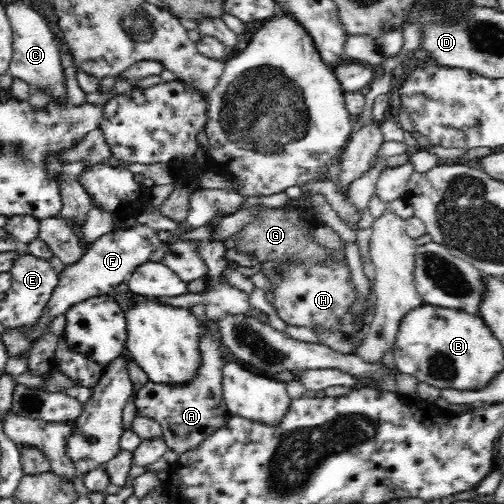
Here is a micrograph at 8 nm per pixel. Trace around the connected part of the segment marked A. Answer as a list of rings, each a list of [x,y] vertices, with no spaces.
[[[204,334],[197,339],[197,348],[200,349],[200,363],[192,378],[180,384],[149,380],[137,390],[134,399],[137,414],[157,420],[161,424],[168,449],[178,455],[193,450],[198,442],[202,442],[217,427],[224,426],[230,416],[222,392],[222,372],[227,363],[222,344],[210,334]]]

